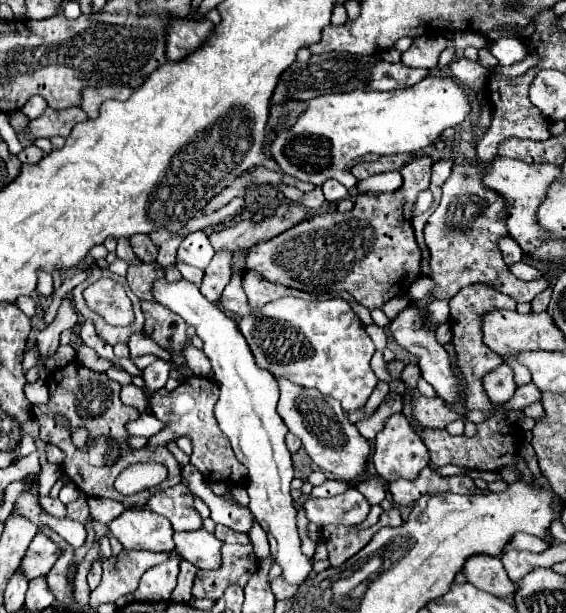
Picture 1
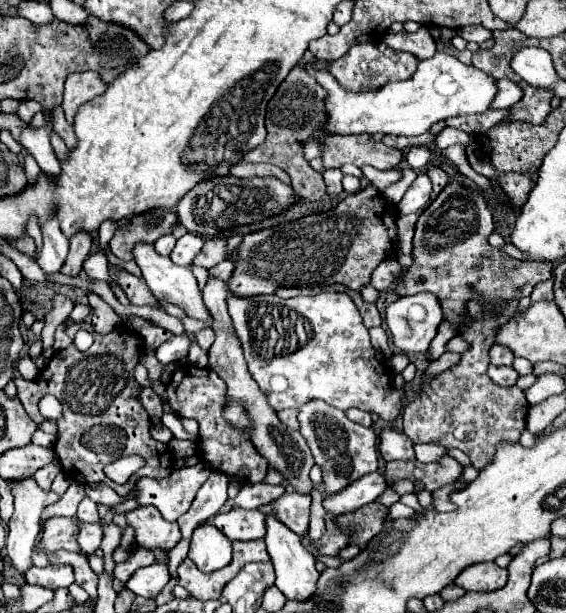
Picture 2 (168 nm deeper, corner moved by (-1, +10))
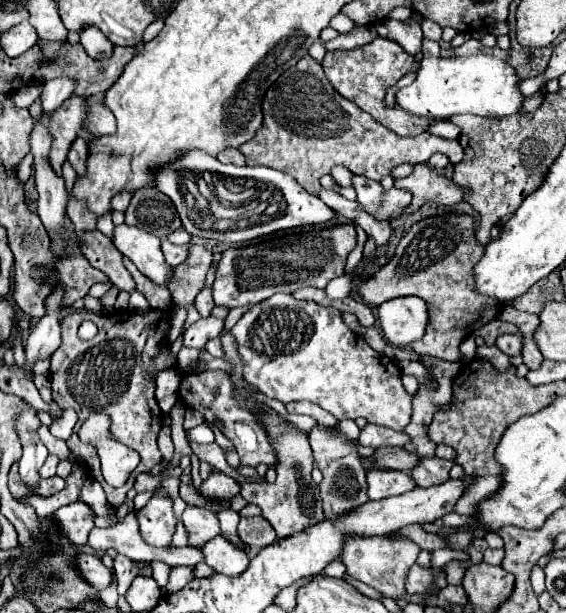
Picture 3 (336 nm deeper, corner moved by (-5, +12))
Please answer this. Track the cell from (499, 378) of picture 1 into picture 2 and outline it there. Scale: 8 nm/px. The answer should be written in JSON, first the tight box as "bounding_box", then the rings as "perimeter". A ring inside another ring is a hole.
{"bounding_box":[489,346,513,366],"perimeter":[[[493,346],[489,350],[489,356],[491,356],[491,364],[493,366],[511,366],[513,364],[513,352],[511,350],[505,350],[505,346]]]}

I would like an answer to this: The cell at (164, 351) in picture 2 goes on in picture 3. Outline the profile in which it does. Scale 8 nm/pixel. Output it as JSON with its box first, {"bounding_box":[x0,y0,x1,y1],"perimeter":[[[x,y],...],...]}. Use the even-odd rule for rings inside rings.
{"bounding_box":[183,318,223,348],"perimeter":[[[201,318],[197,320],[195,324],[191,324],[185,334],[183,334],[183,344],[189,346],[189,348],[205,348],[205,344],[211,340],[211,338],[217,338],[221,336],[221,330],[223,330],[223,320],[219,318]]]}

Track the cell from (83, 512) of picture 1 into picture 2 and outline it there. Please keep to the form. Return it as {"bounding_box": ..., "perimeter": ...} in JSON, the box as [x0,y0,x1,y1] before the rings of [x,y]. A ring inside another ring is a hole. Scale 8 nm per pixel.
{"bounding_box":[77,498,97,522],"perimeter":[[[83,498],[77,510],[77,518],[85,522],[97,522],[97,504],[91,498]]]}

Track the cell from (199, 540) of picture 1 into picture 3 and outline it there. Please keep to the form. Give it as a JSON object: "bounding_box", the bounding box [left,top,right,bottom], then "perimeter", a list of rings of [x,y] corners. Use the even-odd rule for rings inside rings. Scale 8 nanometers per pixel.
{"bounding_box":[201,536,249,576],"perimeter":[[[223,536],[209,540],[201,550],[205,554],[205,564],[225,576],[239,576],[249,566],[249,556],[245,552],[237,552],[237,548],[227,544]]]}

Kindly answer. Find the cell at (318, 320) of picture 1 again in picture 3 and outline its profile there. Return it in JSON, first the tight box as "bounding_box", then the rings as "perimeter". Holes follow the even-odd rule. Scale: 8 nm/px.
{"bounding_box":[231,294,413,430],"perimeter":[[[275,294],[241,316],[231,328],[237,342],[243,374],[259,392],[289,404],[309,400],[331,412],[337,420],[363,416],[371,424],[405,430],[413,398],[405,392],[395,362],[377,354],[363,336],[351,332],[341,312],[315,302]]]}

